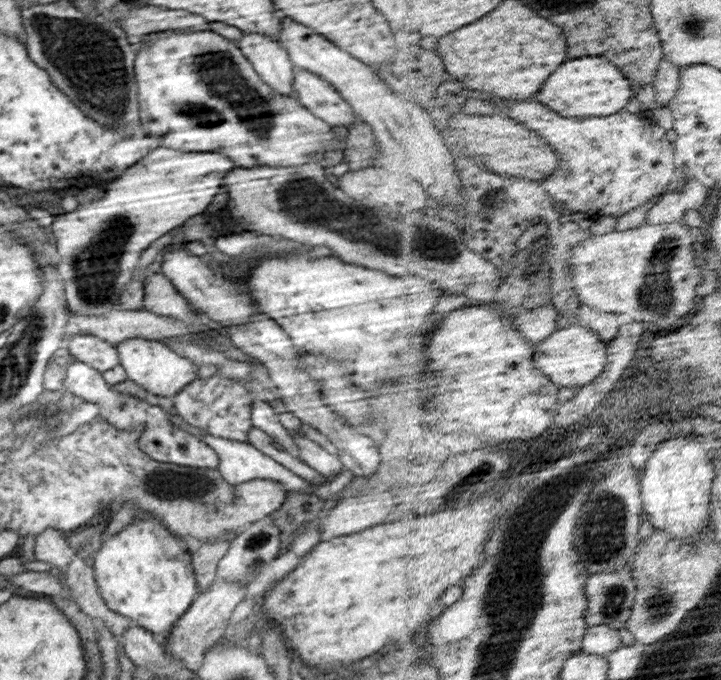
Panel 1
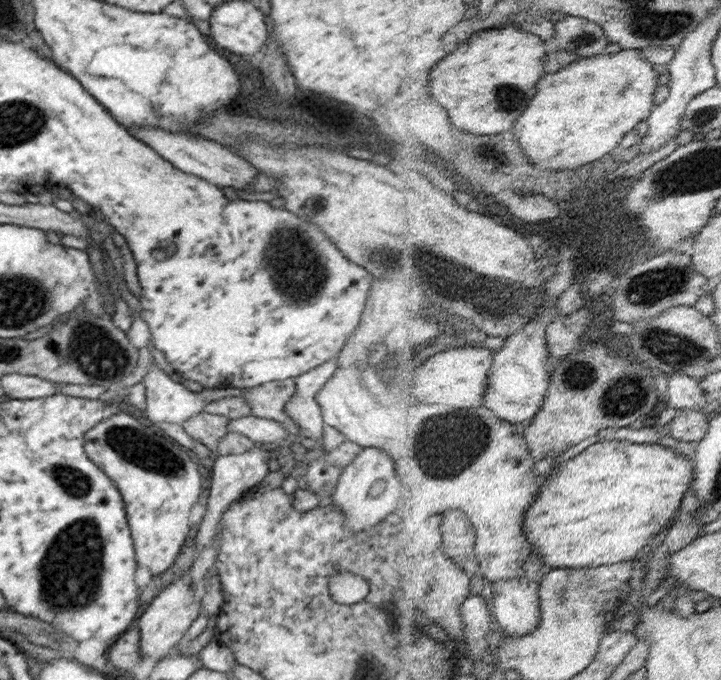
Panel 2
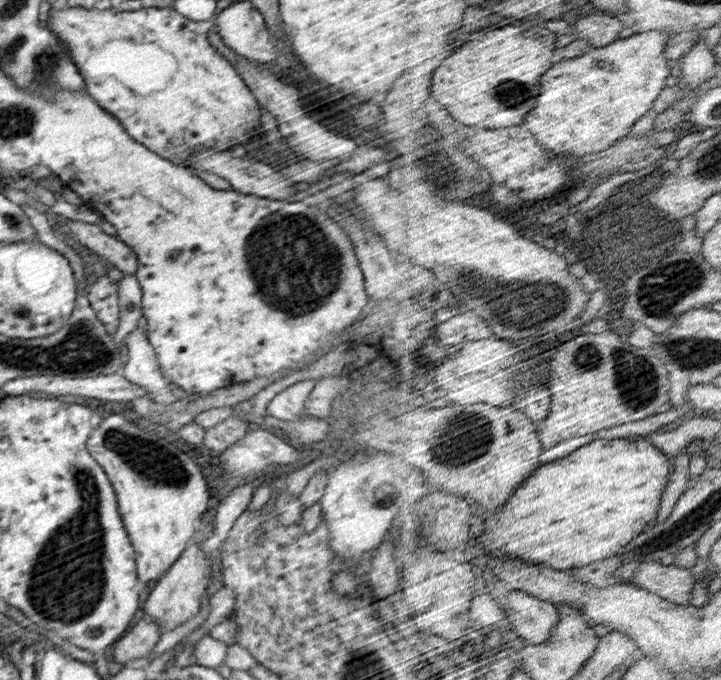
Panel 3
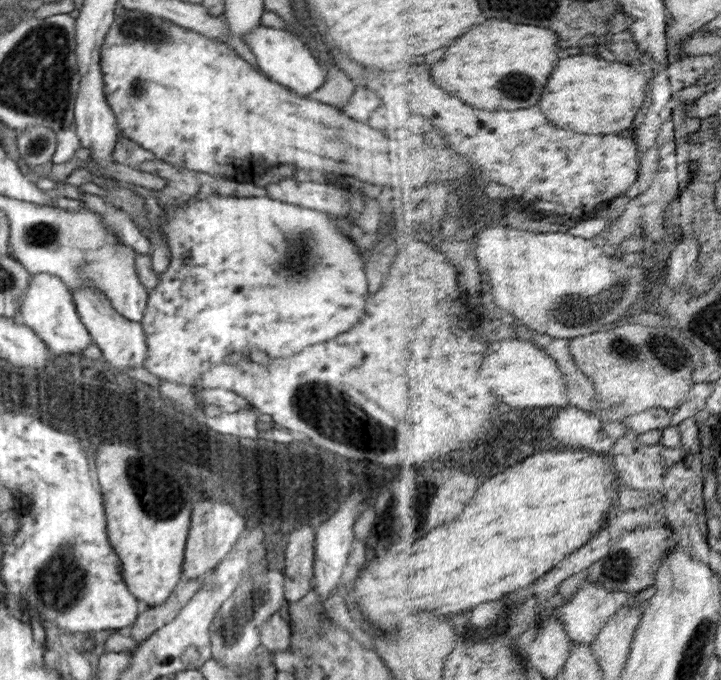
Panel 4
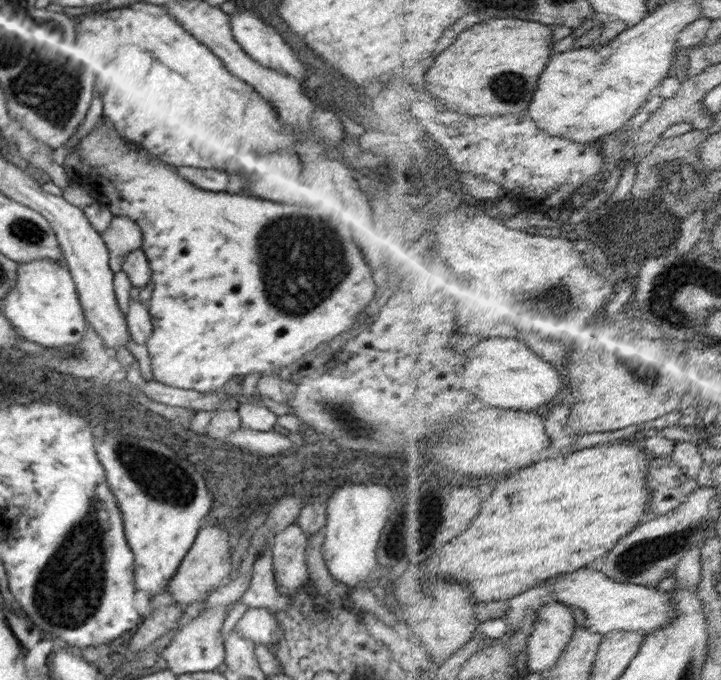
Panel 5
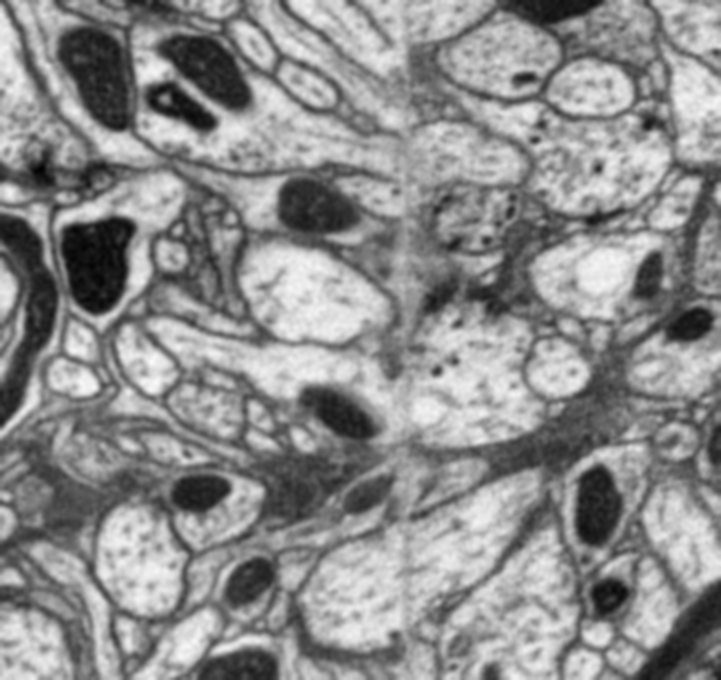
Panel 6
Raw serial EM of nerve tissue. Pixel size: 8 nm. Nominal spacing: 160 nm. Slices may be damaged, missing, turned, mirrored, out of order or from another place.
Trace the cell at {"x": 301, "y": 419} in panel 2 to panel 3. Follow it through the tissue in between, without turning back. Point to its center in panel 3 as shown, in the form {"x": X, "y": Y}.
{"x": 290, "y": 404}

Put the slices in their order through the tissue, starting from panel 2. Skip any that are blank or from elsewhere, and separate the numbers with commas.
2, 3, 5, 4, 6, 1

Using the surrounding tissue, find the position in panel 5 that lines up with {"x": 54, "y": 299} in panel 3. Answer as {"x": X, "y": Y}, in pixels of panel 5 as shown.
{"x": 60, "y": 302}

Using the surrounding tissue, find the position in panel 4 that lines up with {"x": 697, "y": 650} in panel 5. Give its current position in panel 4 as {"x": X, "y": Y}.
{"x": 691, "y": 647}

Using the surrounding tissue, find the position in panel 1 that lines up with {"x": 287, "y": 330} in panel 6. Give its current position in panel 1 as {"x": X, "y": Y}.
{"x": 287, "y": 330}

